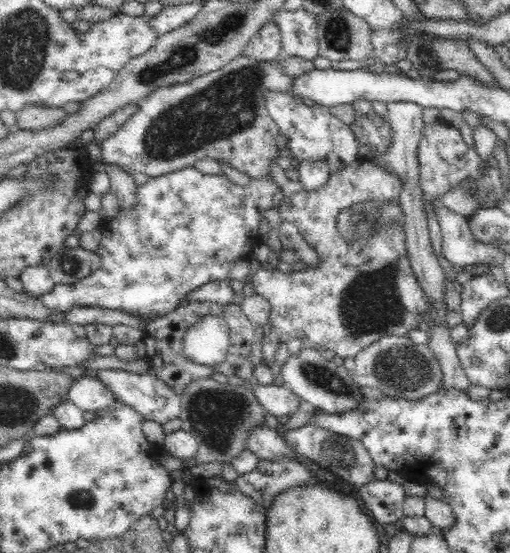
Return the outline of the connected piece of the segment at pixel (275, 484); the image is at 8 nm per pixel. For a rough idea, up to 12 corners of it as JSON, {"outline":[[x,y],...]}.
{"outline":[[296,459],[258,461],[234,480],[268,512],[292,487],[314,482]]}

